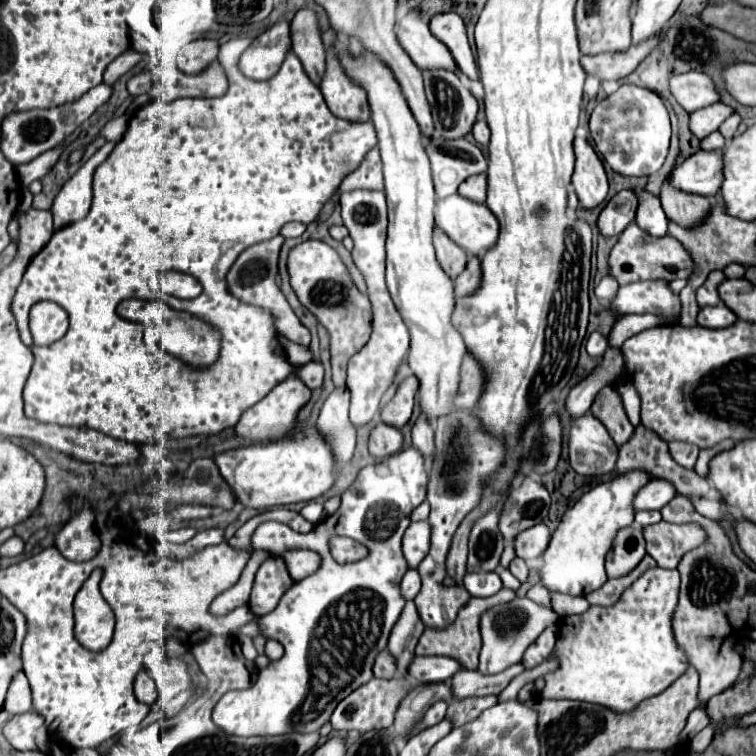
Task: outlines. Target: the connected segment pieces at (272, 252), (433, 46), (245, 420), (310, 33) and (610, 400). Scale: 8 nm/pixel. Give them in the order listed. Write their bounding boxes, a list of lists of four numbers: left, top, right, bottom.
[[227,236,311,346],[397,8,457,72],[235,366,311,442],[291,8,325,84],[591,386,635,446]]

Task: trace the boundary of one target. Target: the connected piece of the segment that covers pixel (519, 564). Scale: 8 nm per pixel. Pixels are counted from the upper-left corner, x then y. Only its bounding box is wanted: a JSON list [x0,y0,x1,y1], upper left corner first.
[509,558,529,582]

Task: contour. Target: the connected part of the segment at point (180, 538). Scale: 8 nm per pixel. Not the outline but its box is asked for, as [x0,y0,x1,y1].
[167,526,197,544]

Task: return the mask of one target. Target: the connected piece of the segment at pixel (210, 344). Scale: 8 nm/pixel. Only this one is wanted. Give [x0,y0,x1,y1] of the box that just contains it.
[117,298,219,366]

